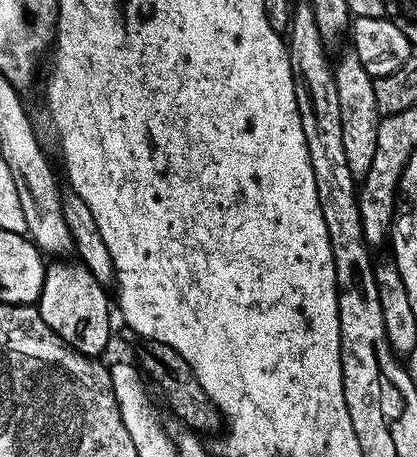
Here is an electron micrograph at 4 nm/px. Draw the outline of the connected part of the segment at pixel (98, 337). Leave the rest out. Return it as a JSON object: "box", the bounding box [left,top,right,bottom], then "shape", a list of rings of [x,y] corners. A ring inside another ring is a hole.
{"box":[37,260,113,358],"shape":[[[61,260],[56,262],[59,262],[56,264],[56,266],[48,265],[43,275],[43,287],[39,293],[39,300],[37,303],[41,320],[45,320],[45,324],[49,324],[49,328],[53,328],[53,332],[56,334],[56,336],[60,338],[62,342],[66,342],[71,349],[77,351],[79,354],[84,354],[86,358],[95,358],[96,356],[99,356],[99,353],[101,353],[103,349],[106,348],[107,341],[109,341],[111,338],[111,310],[113,314],[113,306],[112,303],[111,306],[109,303],[107,303],[108,291],[104,289],[104,287],[100,286],[98,280],[93,276],[93,272],[87,270],[86,267],[84,267],[78,261],[73,260],[73,263],[71,264],[63,264],[61,262],[64,261]]]}

